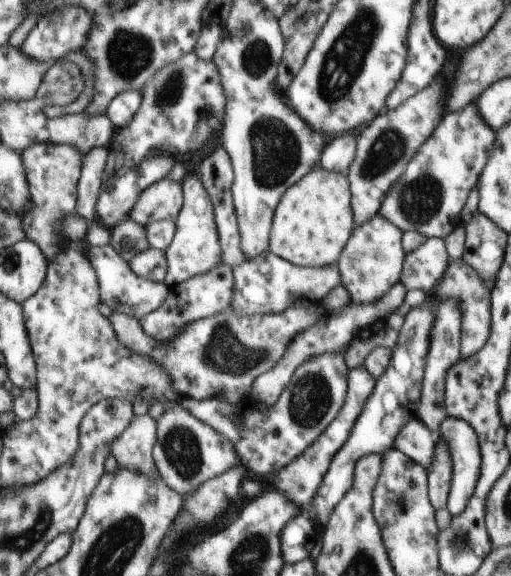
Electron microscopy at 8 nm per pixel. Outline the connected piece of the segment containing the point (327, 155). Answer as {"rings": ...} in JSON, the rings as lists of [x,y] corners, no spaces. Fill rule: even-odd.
{"rings":[[[343,133],[329,140],[320,156],[319,166],[347,175],[357,149],[357,135]]]}

